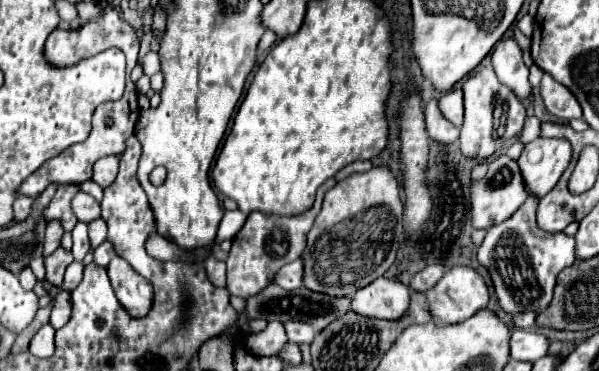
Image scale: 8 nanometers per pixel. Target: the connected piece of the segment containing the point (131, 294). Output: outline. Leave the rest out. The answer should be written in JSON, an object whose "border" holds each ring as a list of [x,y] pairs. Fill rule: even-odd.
{"border":[[[108,273],[120,305],[132,317],[146,317],[152,307],[152,283],[140,273]]]}

